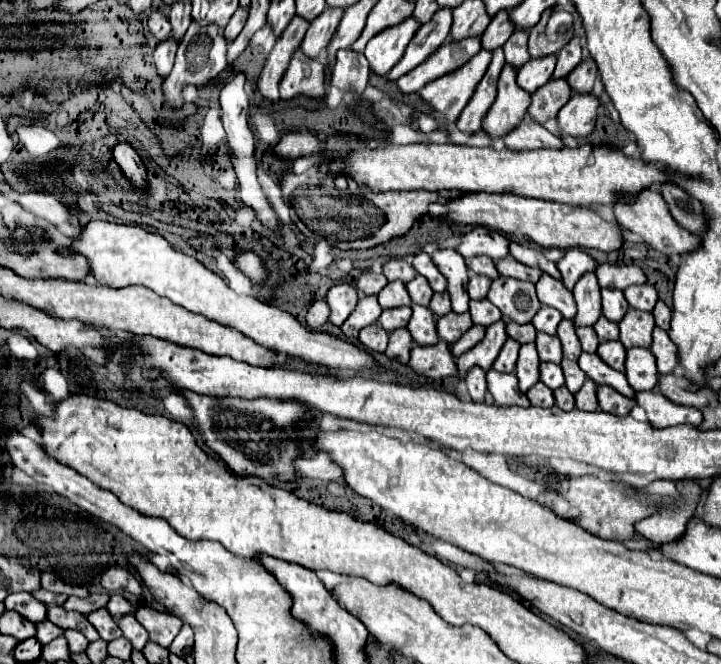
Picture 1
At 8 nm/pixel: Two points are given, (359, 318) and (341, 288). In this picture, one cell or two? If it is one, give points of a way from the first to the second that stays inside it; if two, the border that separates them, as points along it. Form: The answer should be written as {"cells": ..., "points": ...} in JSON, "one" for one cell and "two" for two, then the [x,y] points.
{"cells":"two","points":[[340,328],[342,323],[348,319],[350,313],[356,308],[359,296]]}

